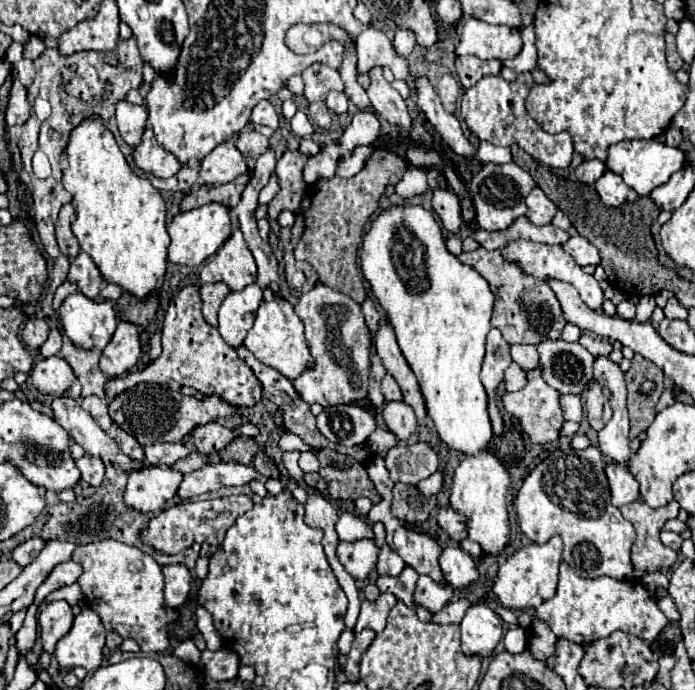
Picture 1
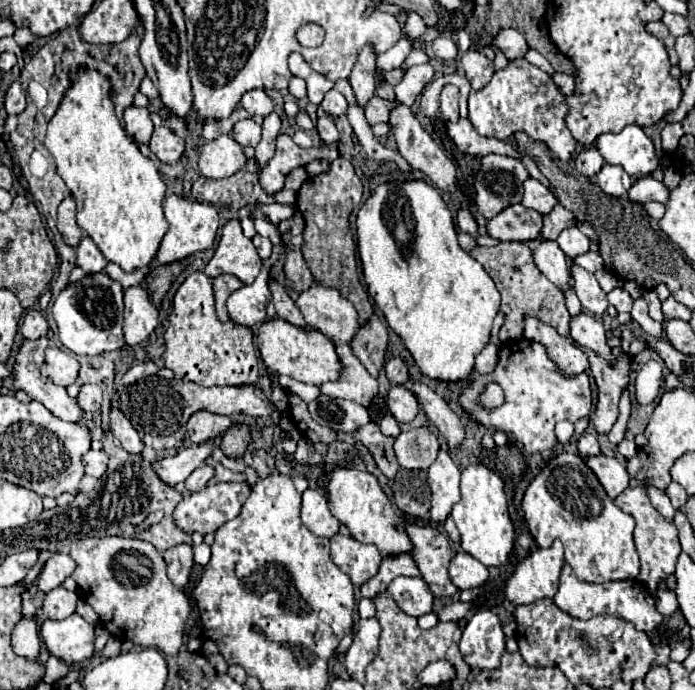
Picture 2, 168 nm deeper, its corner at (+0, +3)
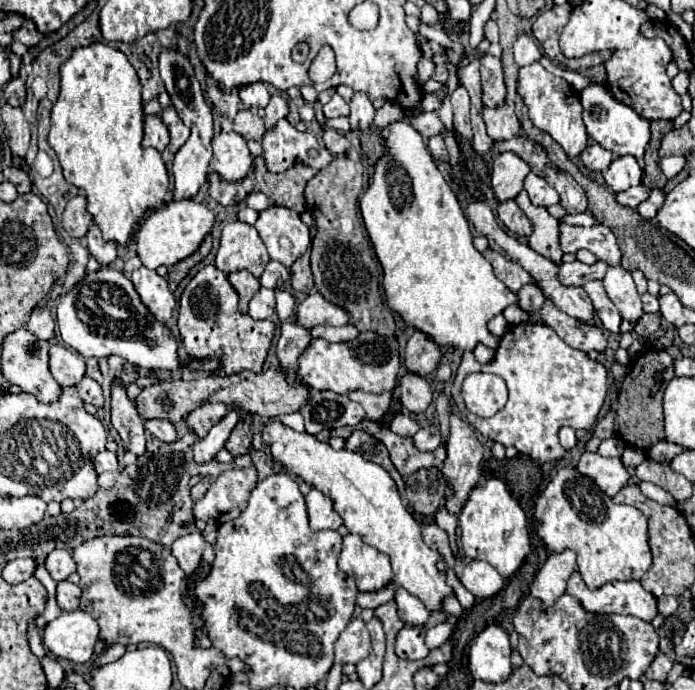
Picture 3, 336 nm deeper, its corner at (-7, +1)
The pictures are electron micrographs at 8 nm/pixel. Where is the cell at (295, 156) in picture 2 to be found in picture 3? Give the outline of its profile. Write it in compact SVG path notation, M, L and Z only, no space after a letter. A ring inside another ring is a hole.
M279 120L277 126L263 136L261 144L269 172L285 172L297 160L323 168L335 158L311 132L297 132L287 120ZM309 150L315 150L315 156L309 156Z

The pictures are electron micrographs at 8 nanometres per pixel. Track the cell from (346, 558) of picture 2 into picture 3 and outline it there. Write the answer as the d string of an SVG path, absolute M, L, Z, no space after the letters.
M347 534L343 538L339 568L355 578L361 592L379 590L393 578L389 556L373 546L363 544L357 534Z

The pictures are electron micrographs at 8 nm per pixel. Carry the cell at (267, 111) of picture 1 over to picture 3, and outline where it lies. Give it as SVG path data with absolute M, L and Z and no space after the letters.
M257 82L257 84L249 84L249 86L239 88L239 98L243 100L245 106L255 110L255 108L265 108L269 104L271 94L263 82Z

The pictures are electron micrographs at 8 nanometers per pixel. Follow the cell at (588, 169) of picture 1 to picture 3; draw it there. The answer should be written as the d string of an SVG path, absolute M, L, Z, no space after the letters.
M591 144L581 152L581 162L591 170L591 172L605 172L609 164L613 162L613 154L599 144Z

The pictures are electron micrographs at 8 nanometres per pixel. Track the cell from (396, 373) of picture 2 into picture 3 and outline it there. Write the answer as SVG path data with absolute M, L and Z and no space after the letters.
M417 330L405 346L403 360L405 360L405 366L409 372L427 376L427 374L435 372L435 368L441 360L441 350L429 336L425 336L423 332Z

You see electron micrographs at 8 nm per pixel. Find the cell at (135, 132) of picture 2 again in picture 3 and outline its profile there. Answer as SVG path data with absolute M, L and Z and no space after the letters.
M145 116L145 120L143 120L143 142L145 142L145 146L153 146L159 152L163 152L167 148L169 130L161 122L159 116Z

